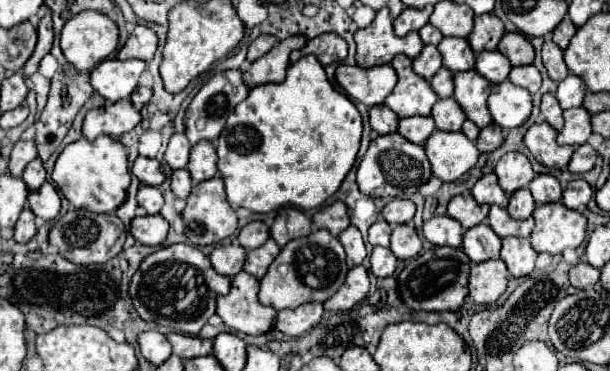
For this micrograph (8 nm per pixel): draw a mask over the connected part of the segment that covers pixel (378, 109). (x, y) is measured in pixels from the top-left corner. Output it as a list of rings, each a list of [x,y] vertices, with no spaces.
[[[375,105],[375,107],[371,107],[369,109],[369,119],[371,119],[371,127],[379,135],[389,135],[389,133],[397,131],[399,117],[387,105]]]

